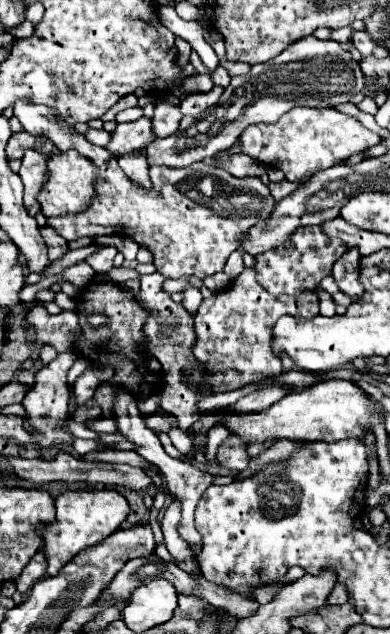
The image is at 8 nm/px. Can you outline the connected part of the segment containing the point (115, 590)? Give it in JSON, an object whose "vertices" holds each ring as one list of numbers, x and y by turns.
{"vertices":[[155,554,151,556,151,558,137,558,137,560,129,560,121,570,119,570,119,574,113,578,113,582,107,586,107,590,99,596,101,598,101,602,105,604,105,602,113,602,113,606,115,608,119,608,119,610,123,610,125,608,125,604,129,602,129,598,133,596,133,592,135,592,135,588,137,586,141,586,143,582,149,582,149,580,153,580,153,578,167,578,179,592,185,592,185,594,195,594,195,596,201,596,201,598,205,598,209,604,213,604,213,606,217,606,217,608,223,608,223,610,227,610,227,612,231,612,233,616,237,616,237,618,243,618,243,616,249,616,249,614,255,614,255,610,259,608,259,604,257,602,243,602,243,598,231,598,231,594,227,594,227,590,219,590,219,586,215,586,213,582,207,582,205,578,203,580,193,580,190,574,187,572,183,572,175,562,165,562,165,560,161,560,161,558,157,558]]}

